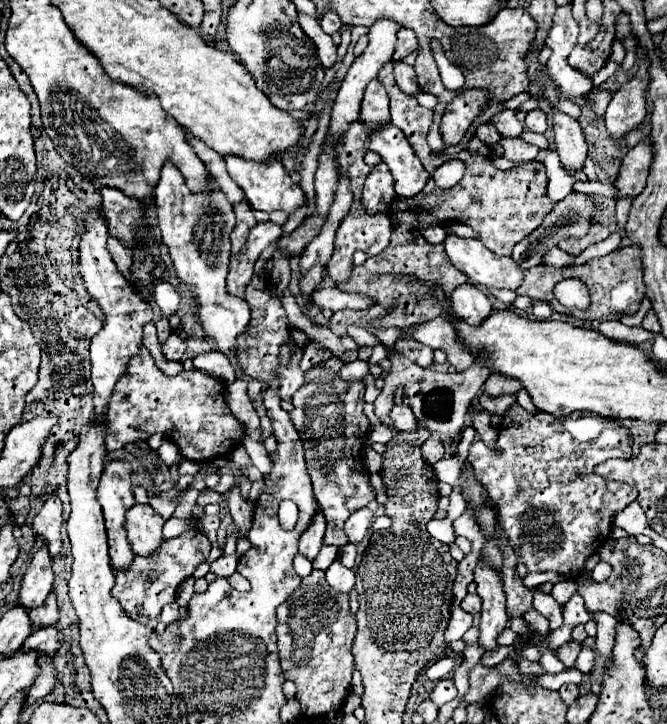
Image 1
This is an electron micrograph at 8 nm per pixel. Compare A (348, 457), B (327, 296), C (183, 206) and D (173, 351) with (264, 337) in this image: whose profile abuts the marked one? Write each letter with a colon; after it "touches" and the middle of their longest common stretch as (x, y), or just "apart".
A: touches (295, 391)
B: apart
C: touches (250, 313)
D: apart

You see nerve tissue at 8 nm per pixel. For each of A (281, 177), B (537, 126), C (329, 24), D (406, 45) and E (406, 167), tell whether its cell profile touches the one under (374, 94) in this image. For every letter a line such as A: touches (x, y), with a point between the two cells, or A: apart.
A: apart
B: apart
C: apart
D: apart
E: touches (378, 127)

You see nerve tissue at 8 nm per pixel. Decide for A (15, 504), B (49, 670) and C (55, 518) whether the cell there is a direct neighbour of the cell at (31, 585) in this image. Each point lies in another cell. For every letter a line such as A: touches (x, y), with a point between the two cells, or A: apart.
A: apart
B: apart
C: touches (48, 551)

